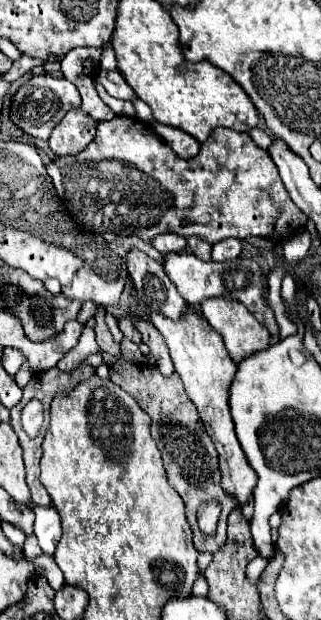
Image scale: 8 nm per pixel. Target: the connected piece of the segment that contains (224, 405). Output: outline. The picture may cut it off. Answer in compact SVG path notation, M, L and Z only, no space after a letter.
M149 310L149 316L151 316L153 326L163 334L163 338L169 346L175 370L183 380L185 392L191 398L191 402L195 404L195 408L201 416L201 422L205 424L205 430L209 432L209 436L219 452L221 488L229 496L233 496L233 500L237 500L239 506L245 506L253 496L253 488L257 484L257 474L245 460L245 452L241 450L239 440L233 432L233 418L229 416L229 384L233 382L237 366L229 358L221 336L205 320L193 316L191 312L181 322L173 322L153 310Z

